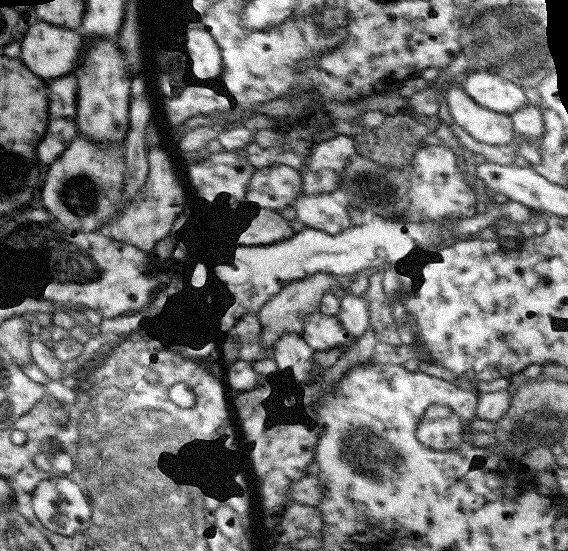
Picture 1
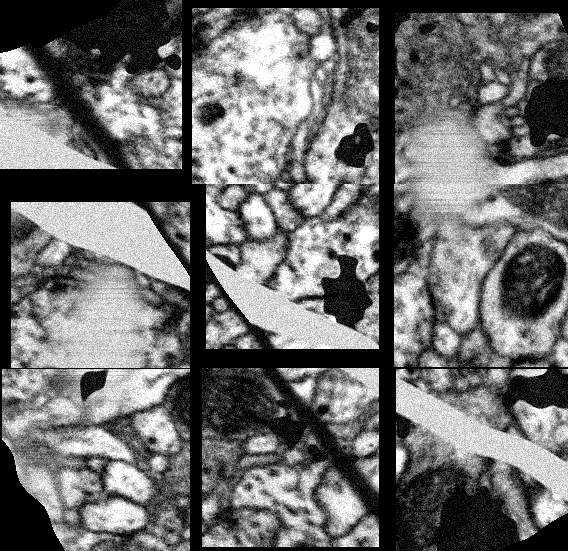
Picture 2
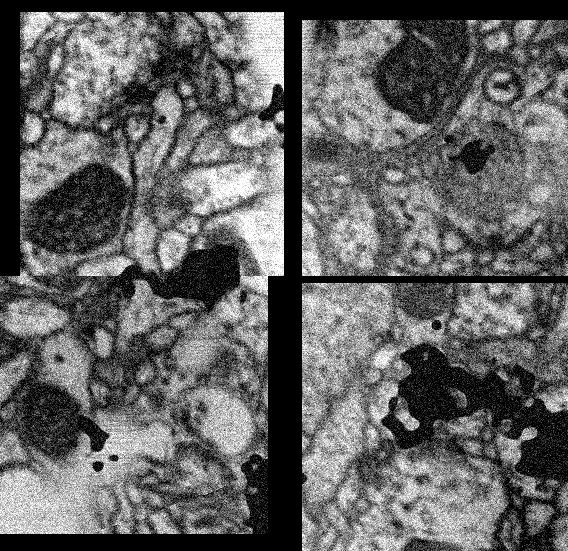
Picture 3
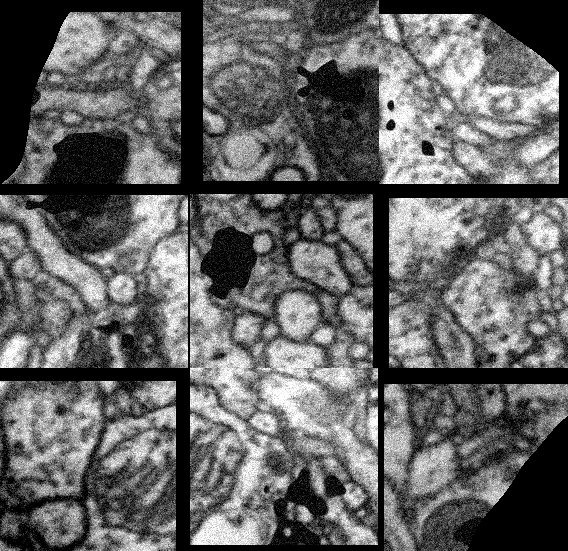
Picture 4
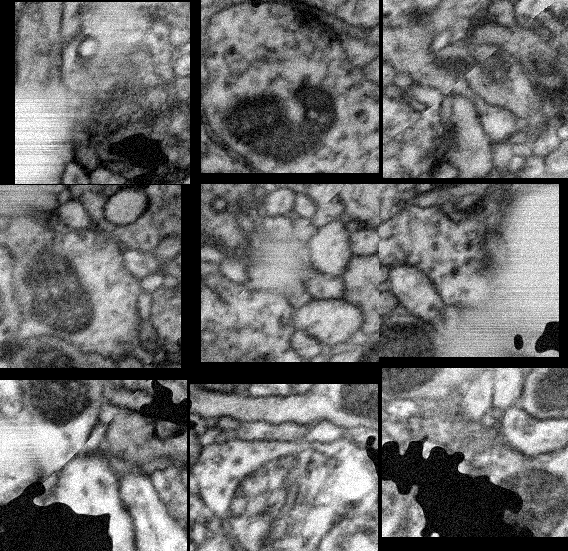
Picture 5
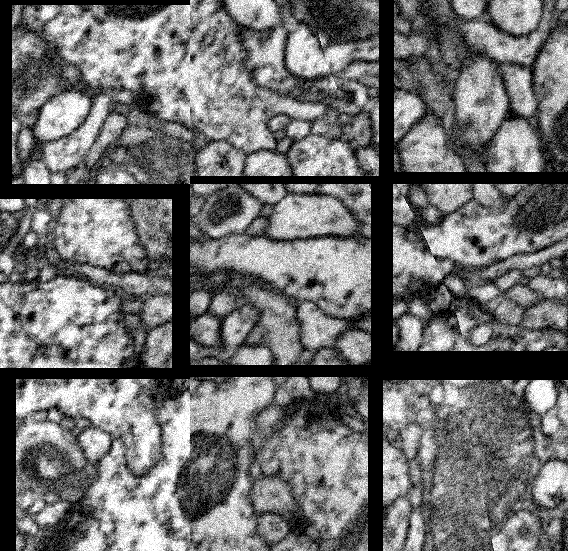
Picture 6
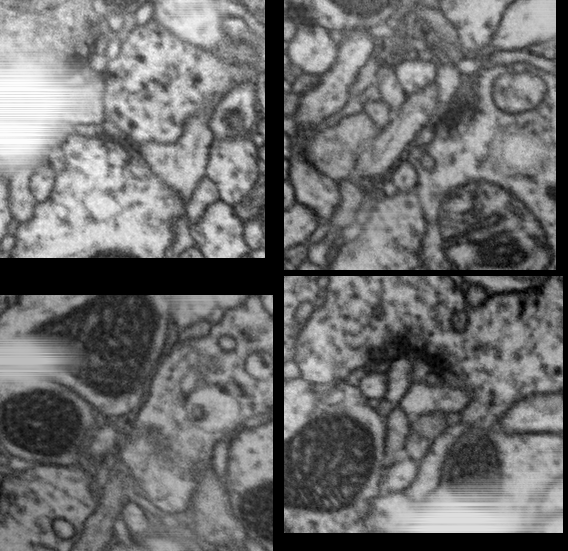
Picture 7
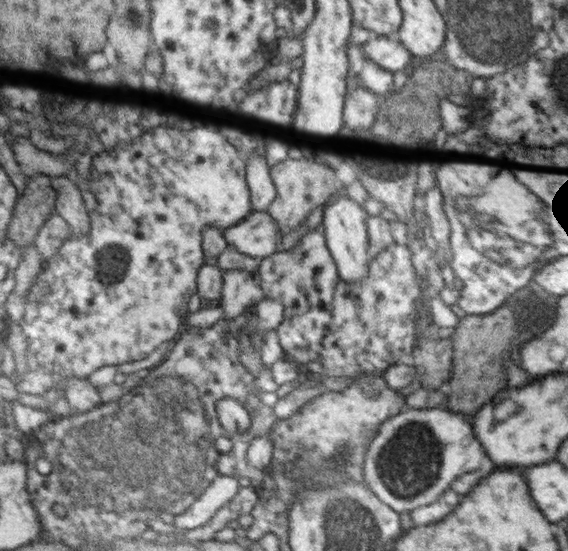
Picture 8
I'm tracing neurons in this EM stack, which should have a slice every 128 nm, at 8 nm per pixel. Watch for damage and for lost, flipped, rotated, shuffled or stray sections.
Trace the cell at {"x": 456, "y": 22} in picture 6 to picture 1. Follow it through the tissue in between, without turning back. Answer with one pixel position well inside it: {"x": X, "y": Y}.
{"x": 62, "y": 90}

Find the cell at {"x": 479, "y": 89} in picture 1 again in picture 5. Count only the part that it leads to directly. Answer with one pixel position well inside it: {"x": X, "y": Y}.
{"x": 528, "y": 437}

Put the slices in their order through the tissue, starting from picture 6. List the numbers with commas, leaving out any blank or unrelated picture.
6, 1, 2, 8, 5, 3, 4, 7

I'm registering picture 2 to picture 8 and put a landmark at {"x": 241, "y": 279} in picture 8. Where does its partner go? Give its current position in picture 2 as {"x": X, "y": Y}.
{"x": 290, "y": 207}

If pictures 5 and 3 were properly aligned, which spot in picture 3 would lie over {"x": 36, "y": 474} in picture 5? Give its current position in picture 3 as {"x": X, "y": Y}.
{"x": 252, "y": 205}

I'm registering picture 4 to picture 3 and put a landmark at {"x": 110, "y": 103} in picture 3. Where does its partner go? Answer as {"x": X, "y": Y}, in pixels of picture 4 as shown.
{"x": 160, "y": 286}

